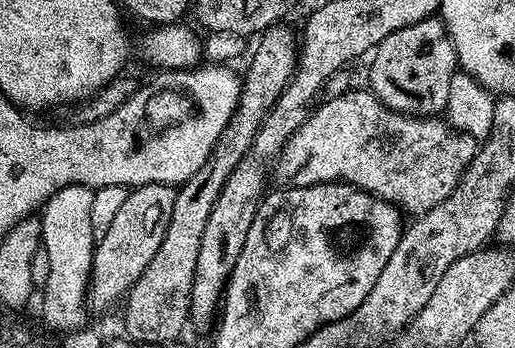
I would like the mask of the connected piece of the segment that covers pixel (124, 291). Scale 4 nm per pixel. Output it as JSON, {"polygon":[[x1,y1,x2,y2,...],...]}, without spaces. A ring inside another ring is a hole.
{"polygon":[[147,183,129,190,126,202,118,209,110,229,95,240,92,249,92,278,88,280,87,306,96,311,108,311,127,296,138,277,150,265,162,237,166,235,166,225,170,212,174,209,177,188,164,183]]}

